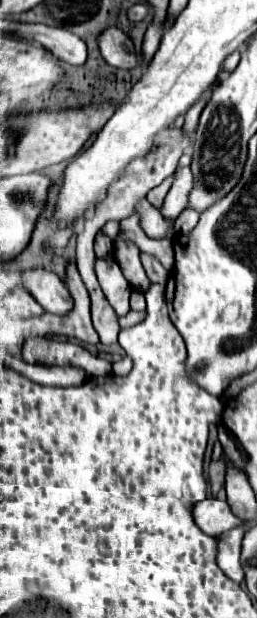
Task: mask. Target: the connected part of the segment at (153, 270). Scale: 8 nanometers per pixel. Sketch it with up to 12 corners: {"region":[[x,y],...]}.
{"region":[[141,253],[151,283],[167,283],[169,273],[157,259]]}

